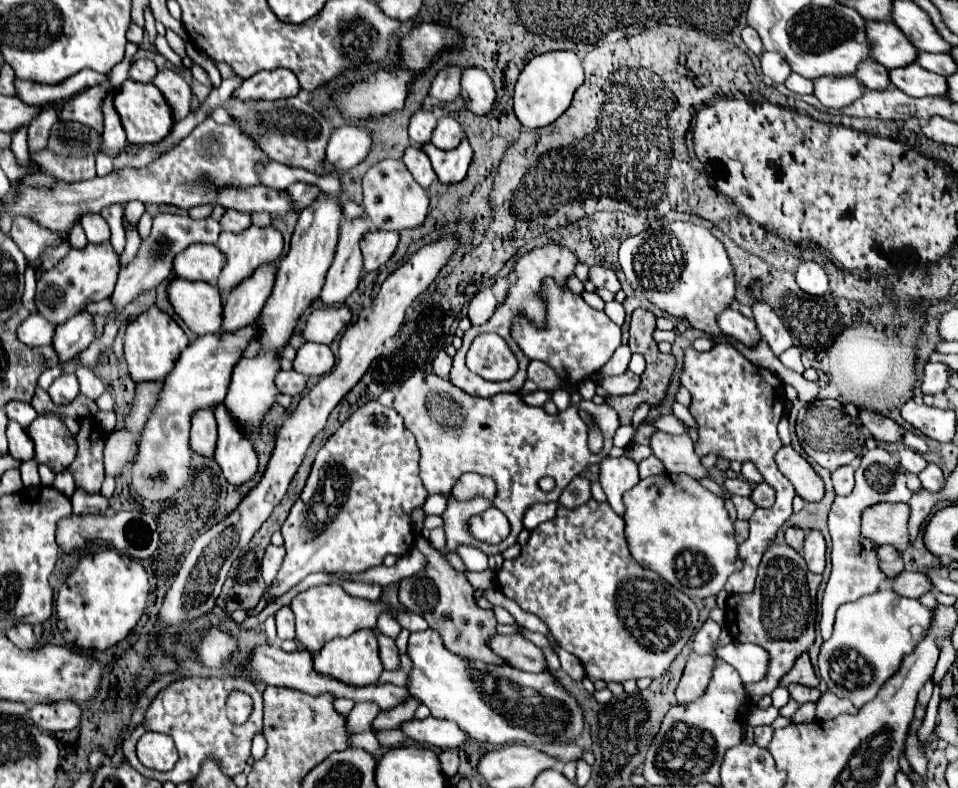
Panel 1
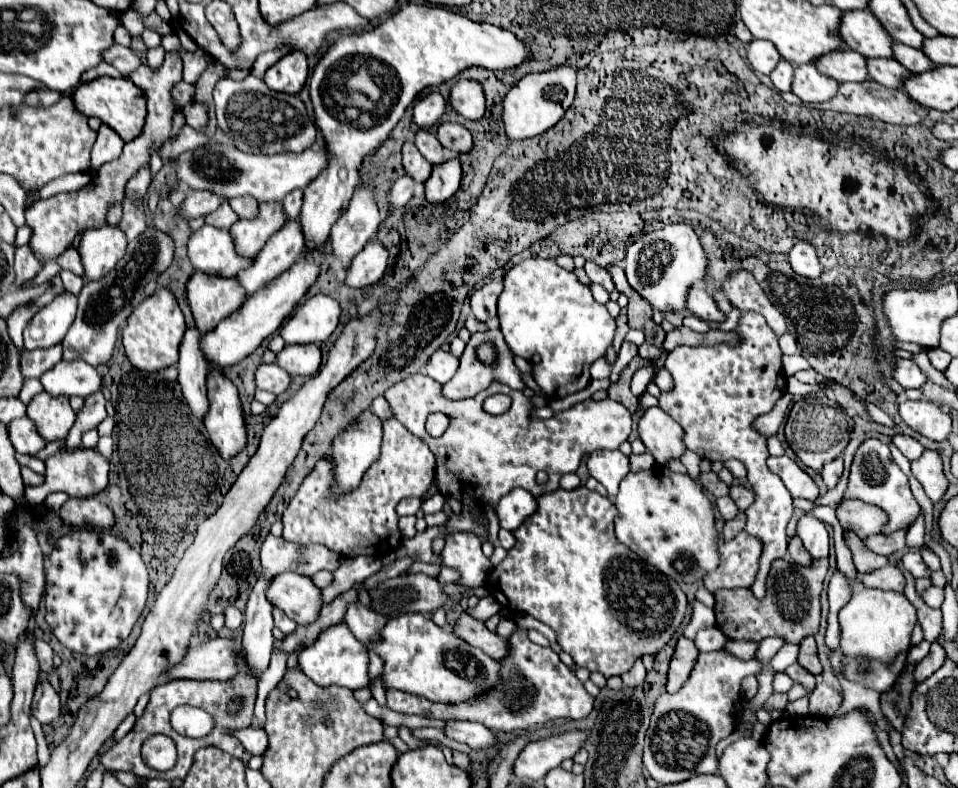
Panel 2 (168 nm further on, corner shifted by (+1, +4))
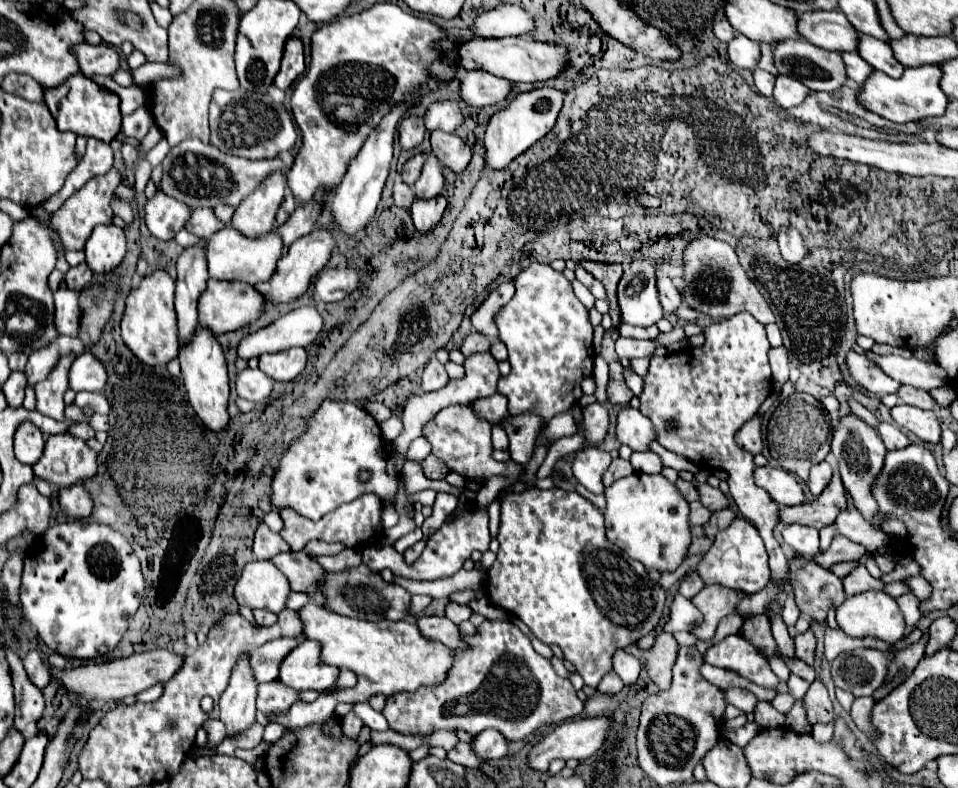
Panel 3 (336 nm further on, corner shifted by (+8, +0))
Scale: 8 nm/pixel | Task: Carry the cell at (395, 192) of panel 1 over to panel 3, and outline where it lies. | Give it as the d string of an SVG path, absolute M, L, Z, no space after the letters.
M396 180L396 184L394 184L394 204L396 204L396 206L400 206L400 208L410 210L412 202L414 202L412 188L410 188L406 182Z

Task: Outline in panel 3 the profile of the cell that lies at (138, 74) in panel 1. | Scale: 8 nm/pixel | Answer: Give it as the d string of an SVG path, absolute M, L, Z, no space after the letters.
M78 42L76 46L70 48L72 56L78 60L78 66L80 66L80 72L86 76L86 78L92 78L96 74L114 74L118 70L118 54L116 50L110 46L104 46L104 44L98 44L98 46L92 46L88 42Z

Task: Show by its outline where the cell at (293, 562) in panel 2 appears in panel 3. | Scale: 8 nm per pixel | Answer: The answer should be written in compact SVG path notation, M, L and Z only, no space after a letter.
M264 522L258 524L256 532L254 532L254 556L258 560L270 560L272 556L280 554L280 552L288 552L290 546L286 544L286 540L272 532Z

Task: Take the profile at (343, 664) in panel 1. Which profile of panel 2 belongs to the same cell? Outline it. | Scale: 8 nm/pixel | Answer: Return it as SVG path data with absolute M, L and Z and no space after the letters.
M345 624L333 626L323 632L311 646L299 654L299 668L319 686L345 686L349 690L361 690L369 684L369 656L365 644L361 644Z

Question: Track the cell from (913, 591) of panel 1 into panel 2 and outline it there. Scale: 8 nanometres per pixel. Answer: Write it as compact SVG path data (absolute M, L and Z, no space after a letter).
M883 566L879 570L863 574L863 586L903 592L905 590L905 576L897 566Z

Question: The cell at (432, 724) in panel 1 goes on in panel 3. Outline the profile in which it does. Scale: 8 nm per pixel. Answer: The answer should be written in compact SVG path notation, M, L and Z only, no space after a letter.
M484 730L480 732L472 746L476 750L476 754L480 754L482 760L498 760L498 758L504 758L508 754L508 740L496 732L496 730Z

